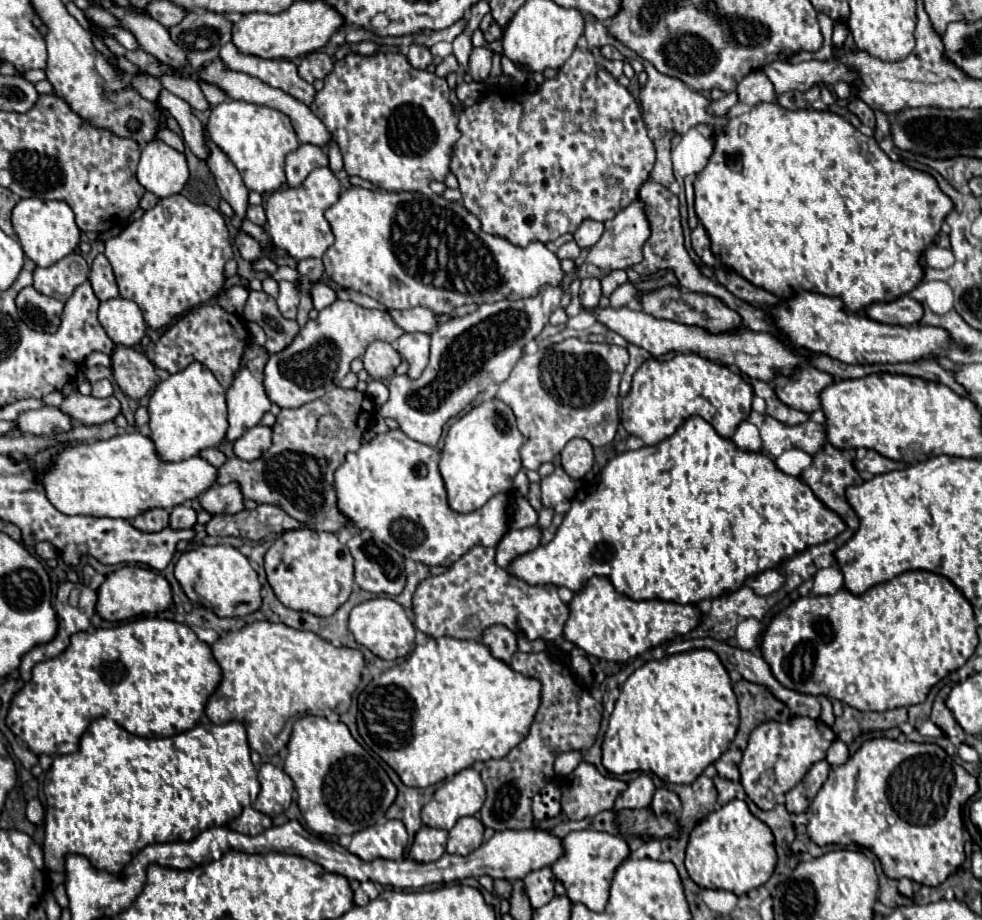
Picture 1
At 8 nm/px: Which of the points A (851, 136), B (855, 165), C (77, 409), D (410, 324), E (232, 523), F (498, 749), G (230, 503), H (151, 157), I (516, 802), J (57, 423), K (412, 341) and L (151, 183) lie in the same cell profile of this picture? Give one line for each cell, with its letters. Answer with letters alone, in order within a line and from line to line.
A B
C
D
E
F
G
H L
I
J
K

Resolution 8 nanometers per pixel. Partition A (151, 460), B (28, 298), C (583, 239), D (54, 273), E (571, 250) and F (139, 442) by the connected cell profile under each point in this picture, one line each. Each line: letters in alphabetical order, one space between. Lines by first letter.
A F
B
C
D
E

